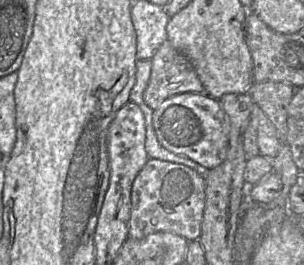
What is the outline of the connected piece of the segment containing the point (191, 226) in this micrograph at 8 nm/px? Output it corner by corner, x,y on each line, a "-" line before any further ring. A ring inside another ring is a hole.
149,158
132,184
128,238
140,240
152,233
170,232
185,238
188,242
199,240
205,205
204,175
182,164

